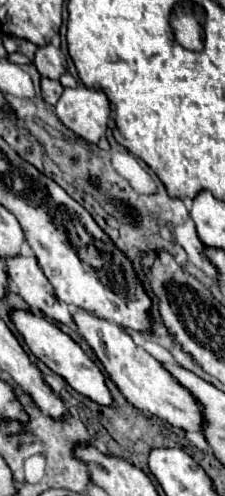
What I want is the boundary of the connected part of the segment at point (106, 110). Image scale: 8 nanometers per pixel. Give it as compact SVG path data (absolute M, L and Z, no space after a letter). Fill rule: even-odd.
M79 84L77 88L65 88L55 112L59 120L79 138L97 144L107 130L111 106L103 92L89 90L87 86Z

